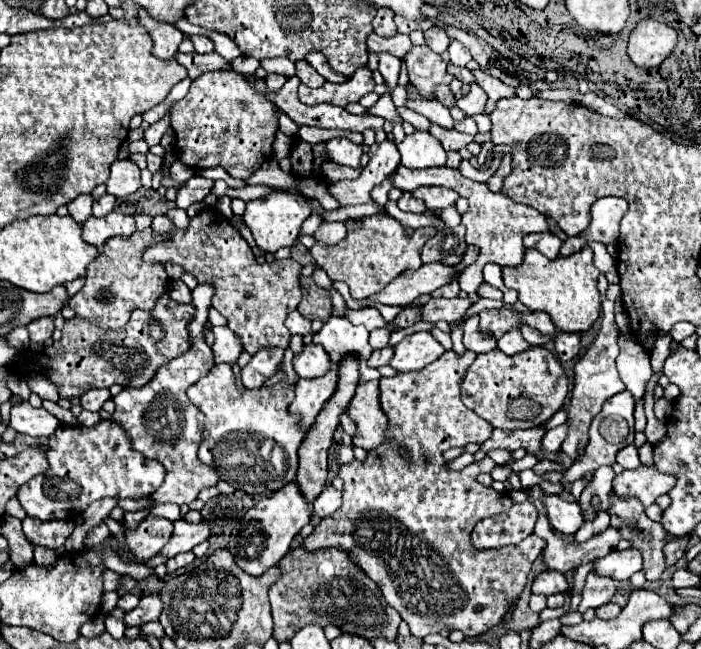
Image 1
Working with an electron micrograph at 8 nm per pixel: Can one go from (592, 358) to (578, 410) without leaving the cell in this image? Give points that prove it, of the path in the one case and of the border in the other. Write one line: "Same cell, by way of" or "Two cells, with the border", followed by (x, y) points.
Same cell, by way of (584, 374)

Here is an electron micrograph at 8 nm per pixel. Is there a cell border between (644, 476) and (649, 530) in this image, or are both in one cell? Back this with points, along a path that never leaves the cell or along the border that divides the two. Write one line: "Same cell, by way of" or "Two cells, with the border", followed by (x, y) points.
Two cells, with the border (612, 492), (615, 492), (616, 496), (622, 498), (637, 498), (638, 500), (641, 500), (641, 503), (646, 508)

